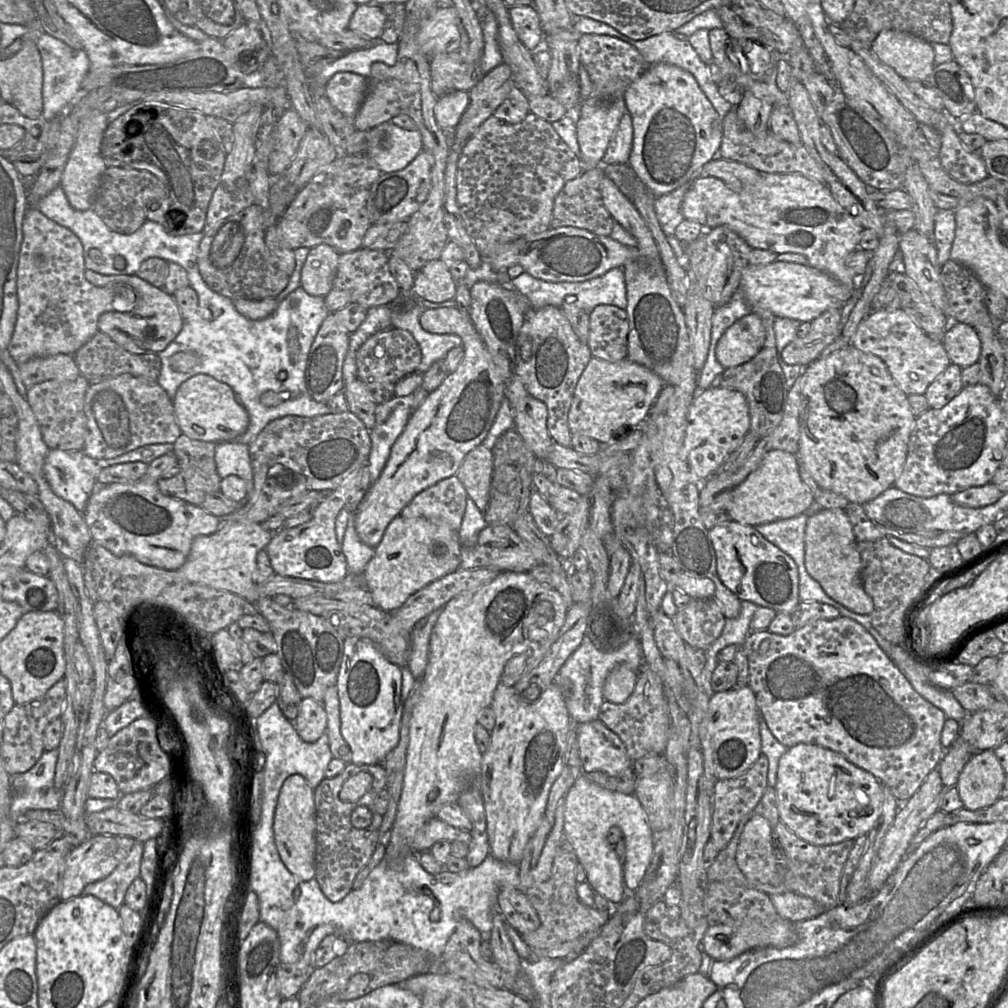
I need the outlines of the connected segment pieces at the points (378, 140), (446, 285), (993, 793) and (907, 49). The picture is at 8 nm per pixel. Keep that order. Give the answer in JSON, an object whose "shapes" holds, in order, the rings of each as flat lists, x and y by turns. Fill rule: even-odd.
{"shapes":[[[391,122,379,124,368,131,368,155,382,173,406,167,424,149,418,130,407,130]],[[432,260,416,271,412,292,417,299,436,303,454,299,456,280,452,277,449,268,441,260]],[[993,749,973,754,956,783,963,808,978,810,992,805,1000,798,1006,776]],[[898,30,881,31,870,51,906,81,928,81,935,67,932,44]]]}

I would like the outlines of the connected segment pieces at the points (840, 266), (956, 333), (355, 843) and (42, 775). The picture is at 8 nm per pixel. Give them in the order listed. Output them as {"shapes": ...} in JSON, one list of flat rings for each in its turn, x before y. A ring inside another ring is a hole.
{"shapes":[[[768,173,761,174,757,182,740,192,735,192,718,178,699,176,685,193,681,211,684,218,698,222,706,229,721,225,729,227,753,249,763,249,776,254,800,253,807,258,809,265,828,274,839,283,854,288,858,282,858,278,849,273,845,260,858,248,864,227,839,204,823,182,799,173]],[[951,322,941,343,952,364,966,368,978,363,981,354,981,340,972,326]],[[347,764,345,769,333,778,324,778,314,789,316,809,316,854,315,879,324,895,331,902,343,900,352,890,357,874,370,861,379,841,383,815,380,815,374,801,386,788,387,772,382,764],[366,772,372,776,372,784,358,801,343,801,339,797,341,788,352,776]],[[58,748,45,751,30,770,12,776,21,778,25,784,23,792,11,793,10,817,13,824,29,810,61,809,63,789,54,787,58,756]]]}

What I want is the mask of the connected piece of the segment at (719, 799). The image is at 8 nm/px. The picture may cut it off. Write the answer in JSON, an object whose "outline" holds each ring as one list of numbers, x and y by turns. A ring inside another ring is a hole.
{"outline":[[760,755,759,759,742,775,730,779,716,779,713,792,711,841,718,848,724,848,732,839,740,821,760,802,768,787,769,759]]}

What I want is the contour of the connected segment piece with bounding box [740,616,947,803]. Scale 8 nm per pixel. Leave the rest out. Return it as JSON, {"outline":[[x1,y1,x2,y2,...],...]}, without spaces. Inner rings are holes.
{"outline":[[844,616,817,620,786,636,768,630,750,632,740,649,748,659,747,686,755,695,759,715,787,748,805,743,840,753,874,775,900,803,918,790,940,762,945,752,940,739,946,715,912,687,873,636,856,621]]}

